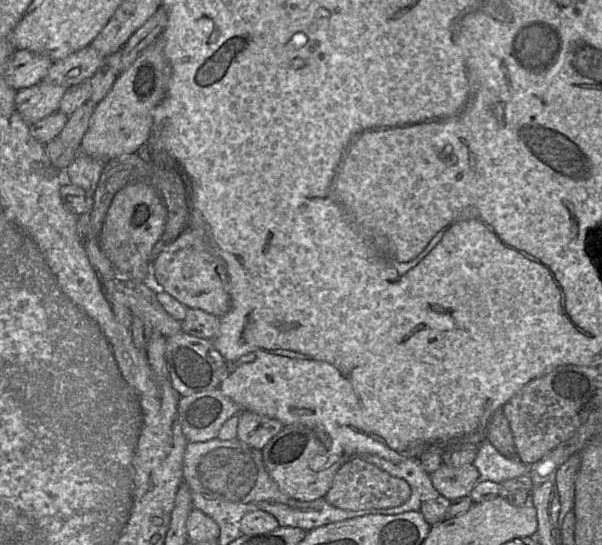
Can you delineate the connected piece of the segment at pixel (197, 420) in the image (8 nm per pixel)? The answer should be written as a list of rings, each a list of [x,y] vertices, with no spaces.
[[[219,388],[181,396],[178,417],[188,442],[205,442],[217,437],[222,425],[242,408]]]

